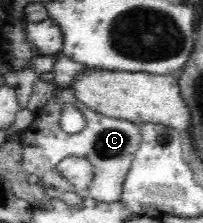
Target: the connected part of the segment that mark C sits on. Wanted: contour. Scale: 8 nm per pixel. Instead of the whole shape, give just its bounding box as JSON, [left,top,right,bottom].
[22,88,141,203]

